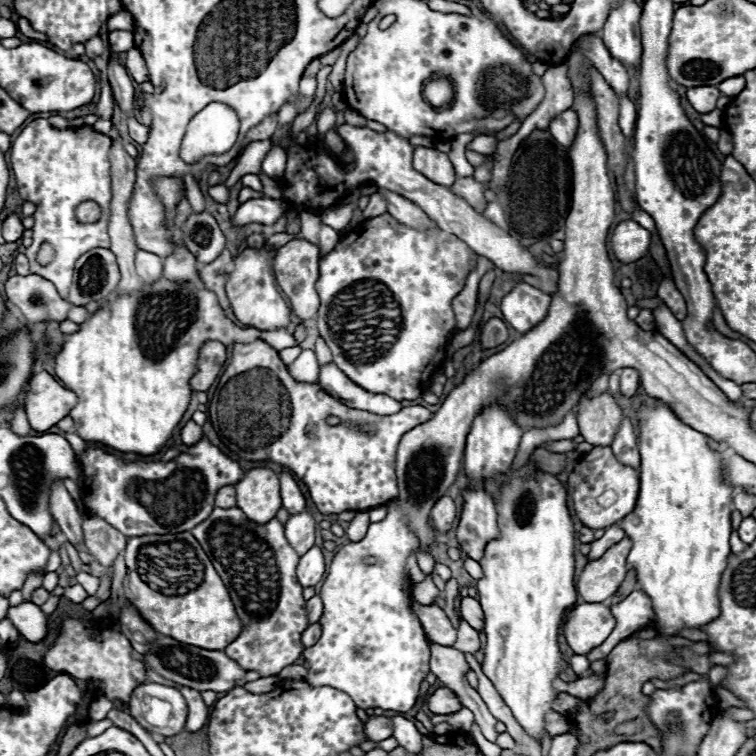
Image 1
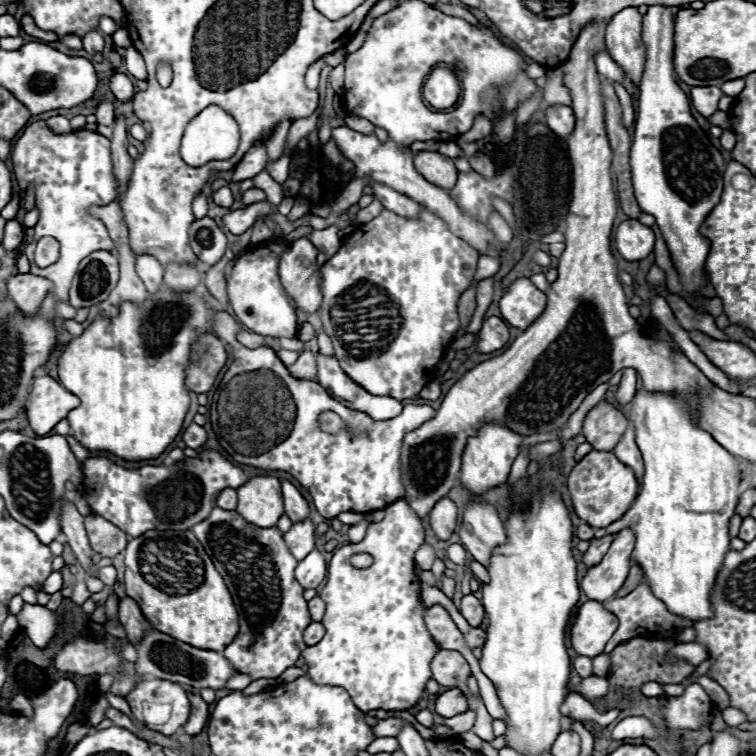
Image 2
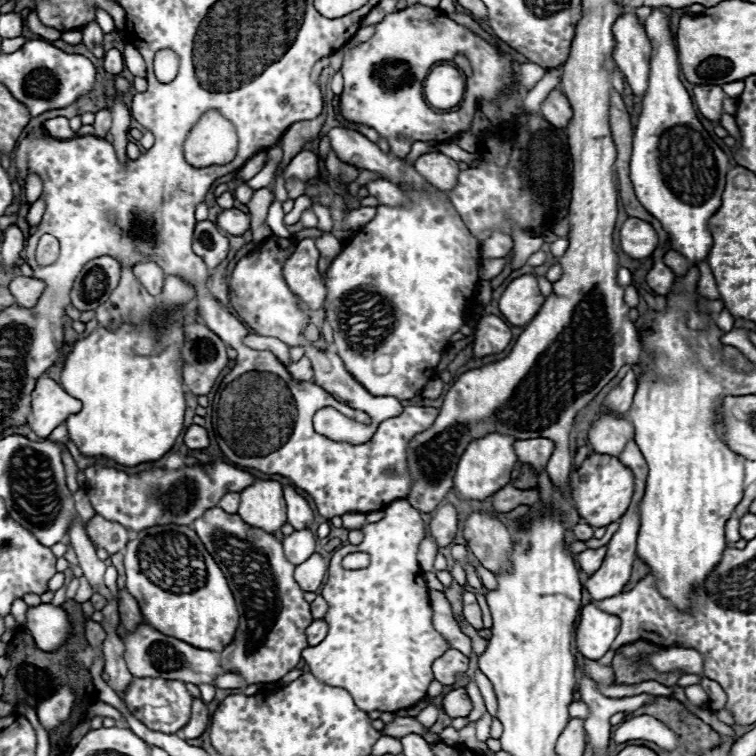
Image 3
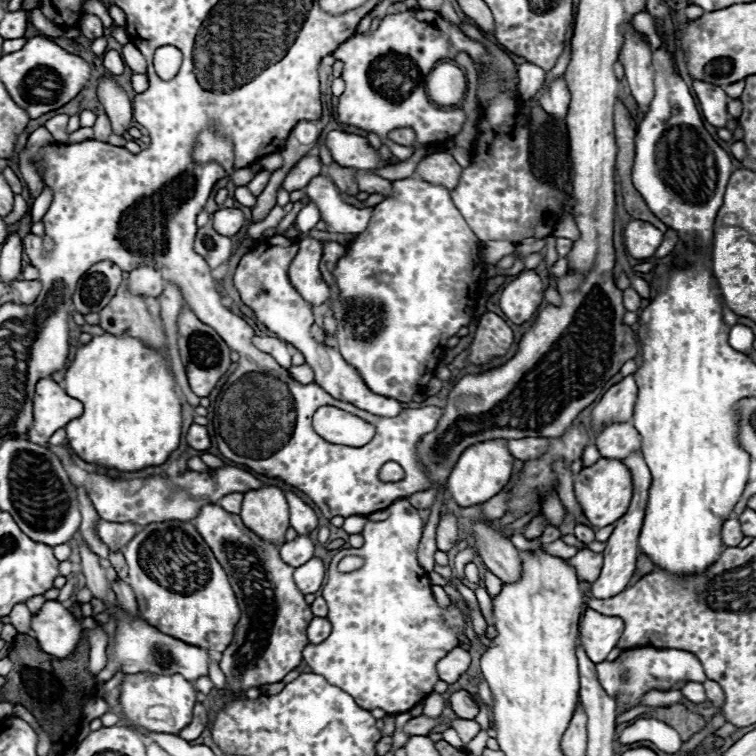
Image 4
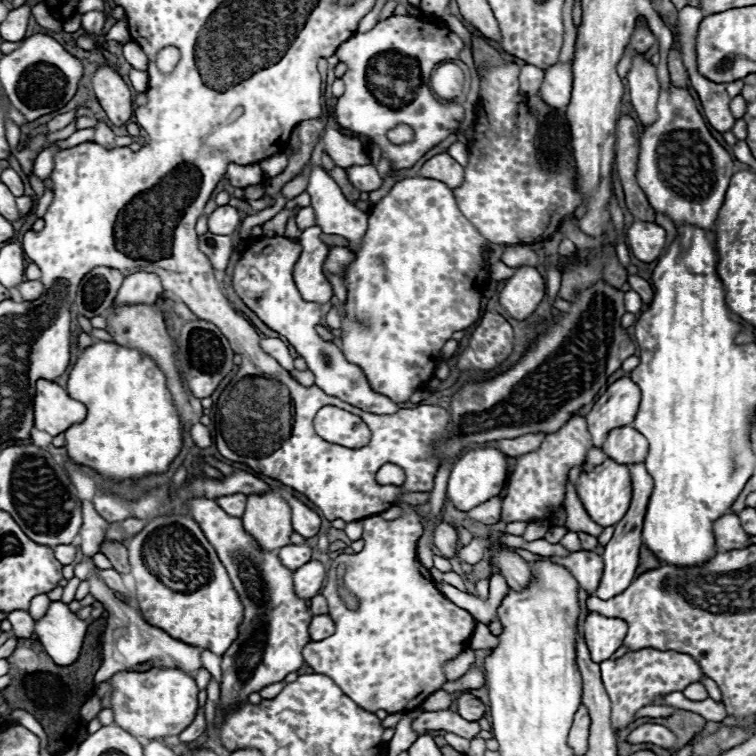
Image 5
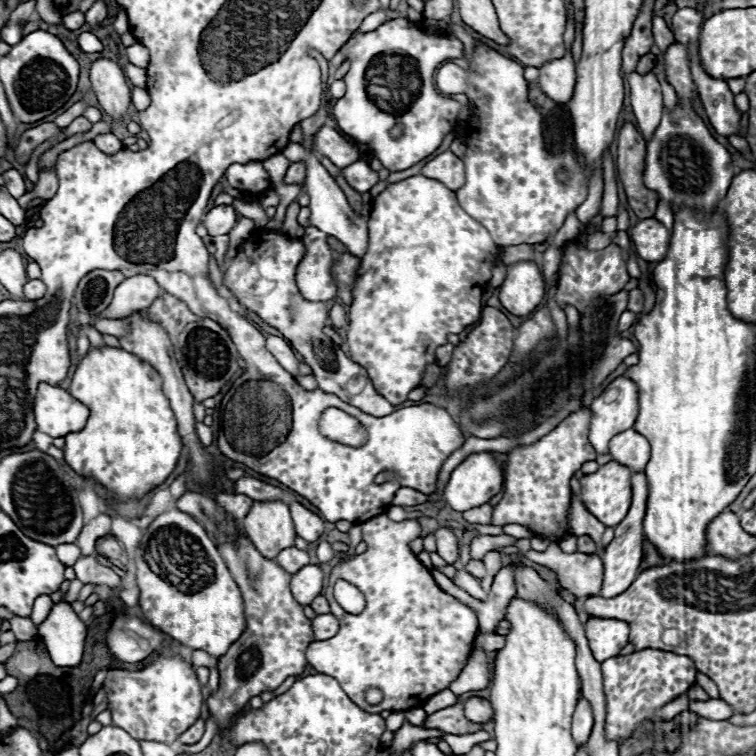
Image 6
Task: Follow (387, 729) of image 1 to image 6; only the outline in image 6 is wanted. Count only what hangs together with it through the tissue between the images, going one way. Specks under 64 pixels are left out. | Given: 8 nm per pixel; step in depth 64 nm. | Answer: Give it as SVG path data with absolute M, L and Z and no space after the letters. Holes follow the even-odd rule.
M460 696L460 700L454 706L442 708L426 718L422 728L438 728L446 734L468 734L468 720L464 716L464 702L466 696Z

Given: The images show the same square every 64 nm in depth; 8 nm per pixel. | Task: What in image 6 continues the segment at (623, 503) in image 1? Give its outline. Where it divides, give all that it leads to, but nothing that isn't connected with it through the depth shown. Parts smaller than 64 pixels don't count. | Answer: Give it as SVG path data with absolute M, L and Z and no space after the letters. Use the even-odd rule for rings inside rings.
M608 462L598 468L598 472L588 474L580 480L582 502L602 524L616 526L628 514L632 488L632 470L618 462Z

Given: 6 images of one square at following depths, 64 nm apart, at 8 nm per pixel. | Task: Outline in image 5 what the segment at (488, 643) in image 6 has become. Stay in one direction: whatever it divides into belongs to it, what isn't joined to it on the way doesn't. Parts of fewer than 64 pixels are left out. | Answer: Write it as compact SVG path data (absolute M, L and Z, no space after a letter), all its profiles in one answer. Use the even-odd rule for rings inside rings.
M476 624L470 642L472 642L472 646L470 646L472 650L494 650L500 644L498 636L494 636L488 630L488 626L484 626L484 624Z

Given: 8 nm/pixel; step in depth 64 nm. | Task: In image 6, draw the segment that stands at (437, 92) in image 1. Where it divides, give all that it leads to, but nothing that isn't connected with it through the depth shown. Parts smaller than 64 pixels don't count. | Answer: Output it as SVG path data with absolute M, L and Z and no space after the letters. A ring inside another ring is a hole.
M476 42L472 50L472 62L468 70L460 68L454 62L446 62L436 72L436 88L446 94L466 94L472 106L472 118L468 122L468 138L466 138L466 184L456 190L460 206L488 228L490 236L498 246L516 246L516 244L538 244L546 242L550 232L556 232L566 216L576 210L588 196L589 177L582 166L580 154L568 150L562 154L550 152L542 134L542 114L536 110L532 100L528 98L528 84L524 80L524 68L492 50L490 46ZM558 168L568 168L570 182L562 184L556 178Z

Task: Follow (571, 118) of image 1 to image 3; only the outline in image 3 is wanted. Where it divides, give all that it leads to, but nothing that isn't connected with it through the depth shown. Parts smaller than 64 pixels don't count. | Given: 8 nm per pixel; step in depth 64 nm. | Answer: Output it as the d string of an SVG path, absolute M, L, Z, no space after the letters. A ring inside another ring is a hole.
M554 88L546 100L542 102L542 108L540 108L542 116L550 122L550 124L556 124L556 128L566 128L568 126L568 120L572 118L572 108L570 108L570 102L568 98L564 96L564 92L560 88Z

